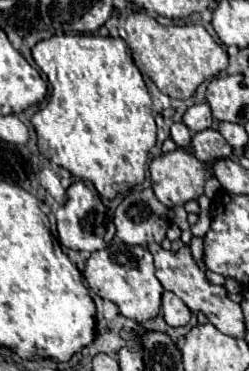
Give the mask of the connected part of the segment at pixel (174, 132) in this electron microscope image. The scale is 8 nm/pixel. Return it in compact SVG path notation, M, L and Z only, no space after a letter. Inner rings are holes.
M174 123L170 127L170 139L180 147L180 149L188 149L190 141L192 141L192 131L184 125L184 123Z

